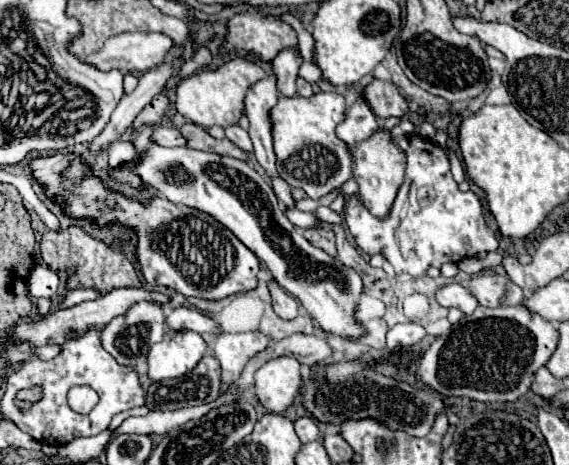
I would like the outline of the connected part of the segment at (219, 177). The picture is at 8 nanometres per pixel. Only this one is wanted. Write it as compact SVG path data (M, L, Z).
M115 141L109 147L109 165L133 165L133 171L143 179L143 183L157 189L169 201L205 211L223 223L243 245L259 255L259 259L271 269L273 279L287 293L297 297L325 331L351 339L363 335L363 329L353 319L353 309L363 291L359 273L313 247L303 235L299 235L293 223L285 217L271 185L247 161L189 147L167 149L159 145L151 145L147 155L141 155L131 141Z

